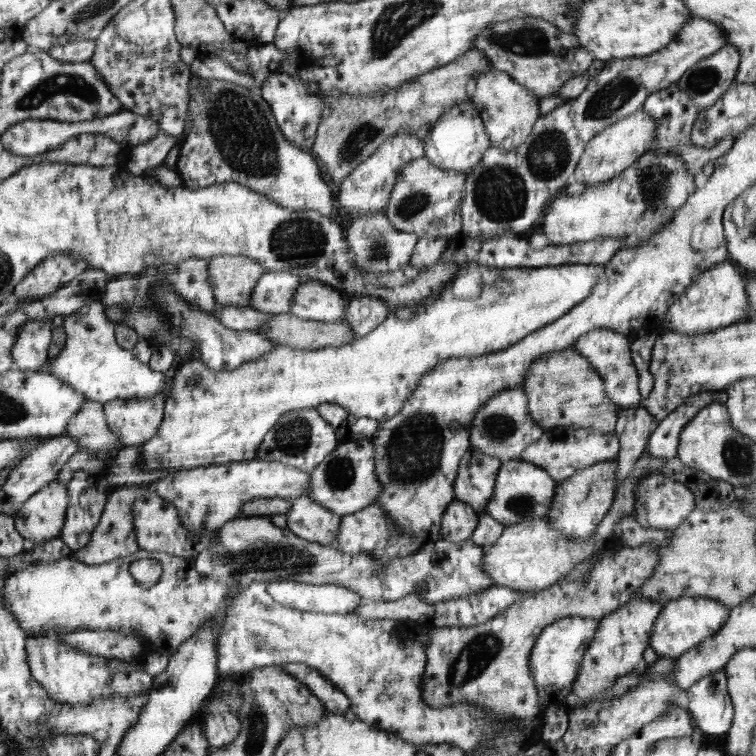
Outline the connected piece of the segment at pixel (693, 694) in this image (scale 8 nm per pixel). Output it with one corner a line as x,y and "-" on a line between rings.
723,669
697,680
686,694
688,712
695,718
696,726
703,734
726,735
729,732
734,710

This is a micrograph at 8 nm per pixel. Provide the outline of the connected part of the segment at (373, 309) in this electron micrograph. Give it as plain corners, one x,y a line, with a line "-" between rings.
373,297
352,299
346,306
343,319
346,320
346,324
351,325
352,332
359,338
372,332
388,316
388,304

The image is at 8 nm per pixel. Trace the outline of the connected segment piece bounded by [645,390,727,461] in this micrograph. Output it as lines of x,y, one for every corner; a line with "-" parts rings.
725,390
710,391
690,396
686,402
662,419
658,426
654,426
652,434
648,439
645,452
660,460
670,460
677,456
680,433
684,425
698,413
700,409
708,404
725,404
727,394

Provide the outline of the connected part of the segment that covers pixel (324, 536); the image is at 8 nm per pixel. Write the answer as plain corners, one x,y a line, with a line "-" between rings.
302,495
291,501
287,527
304,540
335,546
343,518
323,508
309,496

